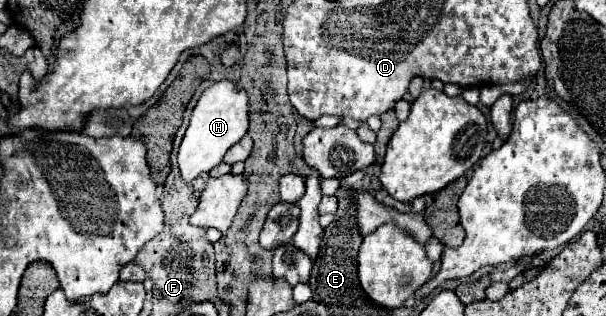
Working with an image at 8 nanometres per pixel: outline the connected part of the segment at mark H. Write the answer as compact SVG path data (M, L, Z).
M221 79L207 87L199 97L185 137L179 147L179 169L185 183L191 183L199 175L207 175L213 167L223 161L223 155L235 145L249 129L249 97L237 81Z

